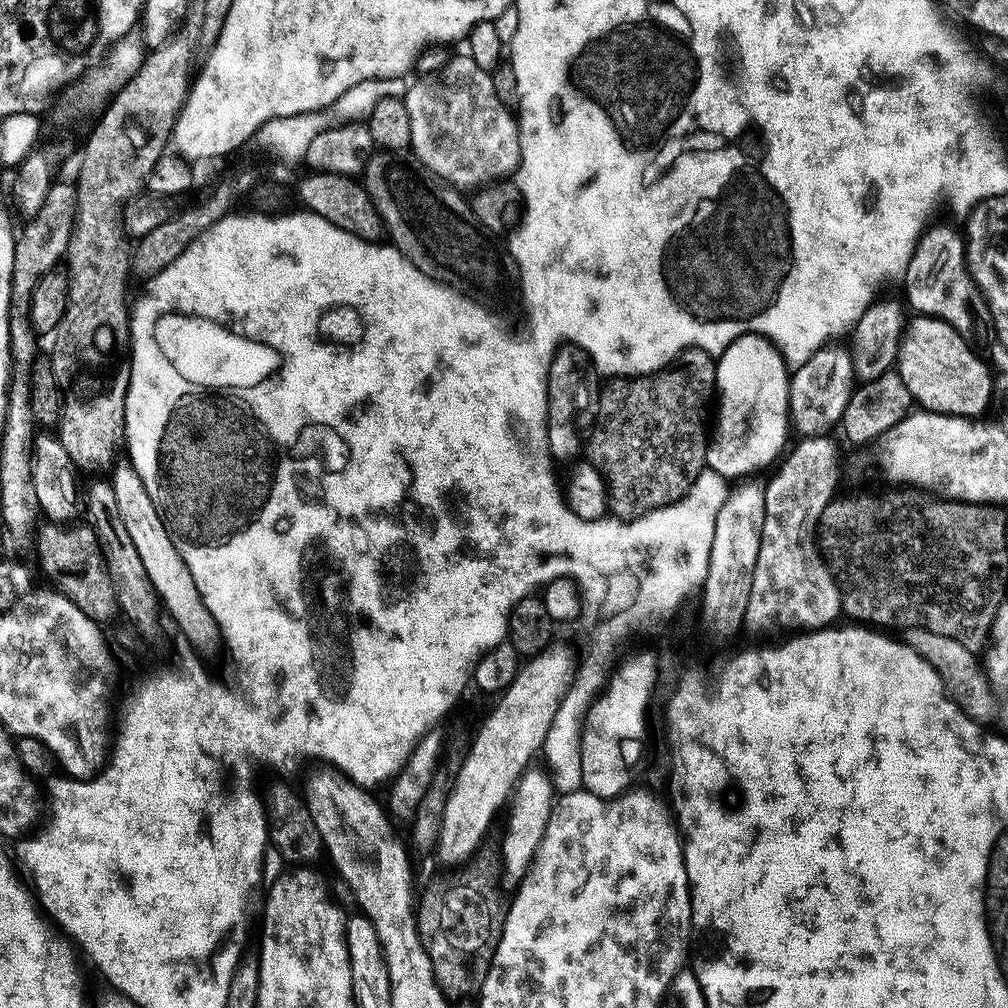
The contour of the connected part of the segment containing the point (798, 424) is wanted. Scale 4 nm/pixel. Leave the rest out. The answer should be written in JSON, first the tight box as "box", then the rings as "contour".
{"box":[788,346,854,438],"contour":[[[825,346],[819,348],[801,368],[791,373],[788,382],[788,417],[791,431],[797,432],[797,437],[809,438],[811,436],[828,436],[831,428],[841,423],[848,400],[854,391],[854,380],[852,375],[851,353],[847,347]]]}

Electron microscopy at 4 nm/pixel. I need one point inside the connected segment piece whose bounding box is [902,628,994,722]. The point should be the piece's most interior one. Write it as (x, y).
(964, 681)

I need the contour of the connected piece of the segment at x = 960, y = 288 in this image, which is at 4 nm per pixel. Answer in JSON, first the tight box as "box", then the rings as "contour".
{"box":[903,227,994,354],"contour":[[[929,227],[906,266],[903,284],[913,313],[933,316],[954,326],[977,354],[984,354],[994,344],[992,311],[968,272],[966,240],[961,233],[959,236],[952,228]]]}

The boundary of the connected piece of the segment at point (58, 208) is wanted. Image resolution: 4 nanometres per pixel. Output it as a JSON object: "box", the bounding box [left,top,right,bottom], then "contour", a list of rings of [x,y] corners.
{"box":[12,181,77,307],"contour":[[[57,181],[46,194],[42,206],[31,215],[31,220],[19,233],[15,244],[14,270],[12,274],[12,302],[15,307],[27,307],[33,290],[48,272],[67,255],[69,238],[76,220],[77,192],[73,183]]]}

